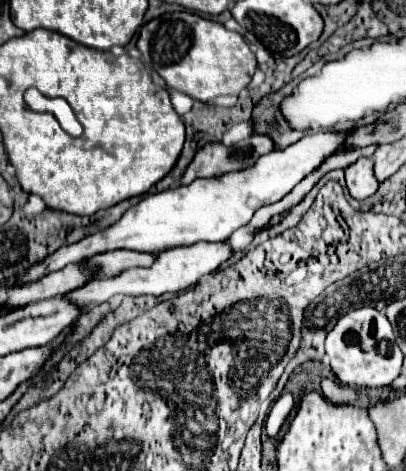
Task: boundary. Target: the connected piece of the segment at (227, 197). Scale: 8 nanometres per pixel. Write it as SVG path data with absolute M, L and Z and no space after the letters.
M346 132L310 134L298 140L296 144L288 146L286 150L276 150L272 154L260 156L256 164L250 166L250 170L222 174L220 178L202 178L202 180L194 180L192 184L180 184L156 194L148 194L138 204L130 206L118 222L110 224L108 228L92 236L86 236L84 240L72 246L64 246L56 250L42 262L18 274L16 280L20 282L38 280L52 270L62 270L72 262L80 262L82 258L90 258L110 250L136 250L136 252L158 254L176 246L194 244L194 240L190 240L194 238L194 234L196 234L196 242L200 240L224 242L226 238L230 238L234 230L246 226L260 206L266 206L268 202L278 202L280 198L284 198L284 194L292 190L292 186L296 186L296 182L300 182L300 178L306 178L312 170L316 170L320 162L342 144L344 136Z

